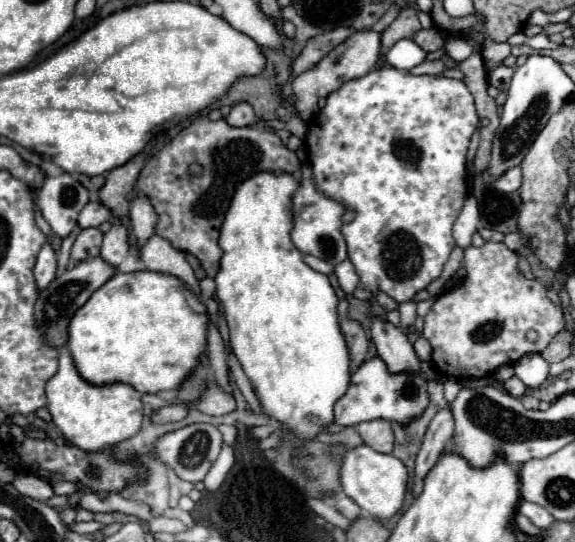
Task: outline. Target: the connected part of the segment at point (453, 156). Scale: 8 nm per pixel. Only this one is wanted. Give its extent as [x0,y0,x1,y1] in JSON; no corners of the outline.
[305,67,479,303]

